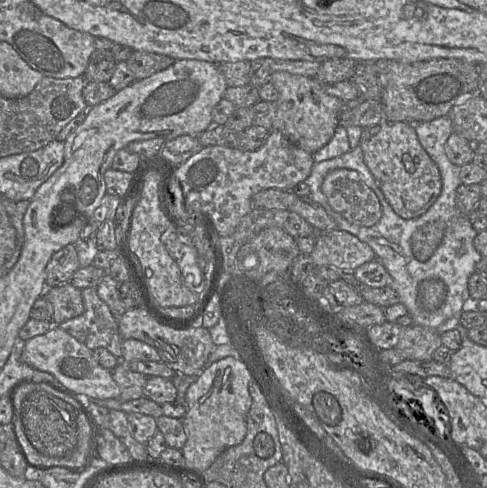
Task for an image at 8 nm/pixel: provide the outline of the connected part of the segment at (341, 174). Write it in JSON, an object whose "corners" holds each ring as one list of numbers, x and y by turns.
{"corners":[[355,170,330,171,322,183,322,192,330,207,355,225,371,227,382,217,377,195]]}

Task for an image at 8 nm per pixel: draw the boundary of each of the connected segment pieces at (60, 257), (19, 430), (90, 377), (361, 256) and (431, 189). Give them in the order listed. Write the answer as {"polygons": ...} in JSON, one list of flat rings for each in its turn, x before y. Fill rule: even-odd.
{"polygons":[[[68,244,55,252,46,266,46,288,56,287,70,281,80,268,74,244]],[[21,382,9,396,15,410,16,440,30,463,74,468,89,457,95,446,94,431,84,414,77,417,77,410,65,402,66,393,45,382]],[[58,325,45,334,35,336,24,343,21,359,34,369,52,374,70,393,86,404,90,399,119,398,120,388,114,381,112,371,99,365,92,350,80,343]],[[340,229,320,231,312,253,315,266,331,266,342,271,354,271,357,267,376,259,375,252,355,235]],[[382,120,363,128,360,147,364,162,377,181,386,201,403,219,421,216,439,197,442,189,440,171,422,147,414,124]]]}

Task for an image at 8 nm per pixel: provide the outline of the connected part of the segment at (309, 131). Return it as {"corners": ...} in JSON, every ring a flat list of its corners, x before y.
{"corners":[[280,71,271,75,271,82,278,91,277,130,292,143,313,154,326,145,339,126,338,112,344,102,328,94,324,85,314,77,300,76]]}

